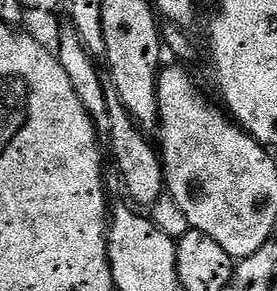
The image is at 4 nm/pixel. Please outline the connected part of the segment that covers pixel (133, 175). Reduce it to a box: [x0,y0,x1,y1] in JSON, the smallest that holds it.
[104,84,166,210]

